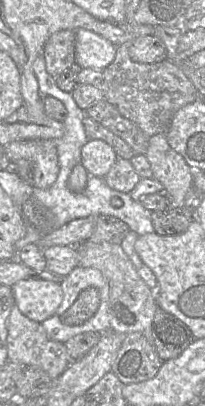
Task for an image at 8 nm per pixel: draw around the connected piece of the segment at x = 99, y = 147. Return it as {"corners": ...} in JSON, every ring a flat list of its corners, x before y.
{"corners":[[101,139,89,140,81,150,81,163,89,175,104,178,118,156,112,146]]}

